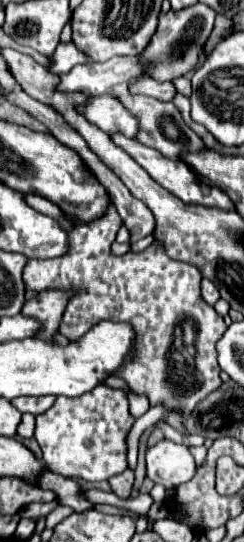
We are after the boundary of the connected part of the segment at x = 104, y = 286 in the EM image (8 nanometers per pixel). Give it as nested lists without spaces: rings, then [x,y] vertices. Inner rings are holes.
[[[109,206],[103,218],[75,226],[69,232],[69,254],[49,260],[29,260],[23,270],[23,280],[27,284],[27,290],[63,290],[73,294],[67,302],[59,328],[59,332],[69,340],[77,342],[77,338],[81,338],[87,330],[91,330],[91,326],[103,320],[129,322],[137,332],[135,356],[129,362],[125,362],[125,366],[121,366],[121,370],[117,370],[113,376],[123,378],[135,394],[147,396],[149,406],[161,404],[165,406],[167,412],[181,410],[183,416],[189,416],[207,394],[211,394],[221,386],[219,378],[221,368],[215,356],[215,342],[223,336],[227,326],[223,318],[215,312],[215,308],[201,298],[199,294],[201,274],[195,266],[171,260],[165,254],[165,250],[161,250],[159,244],[149,246],[137,254],[113,256],[109,246],[115,241],[121,226],[122,220],[117,210]]]

